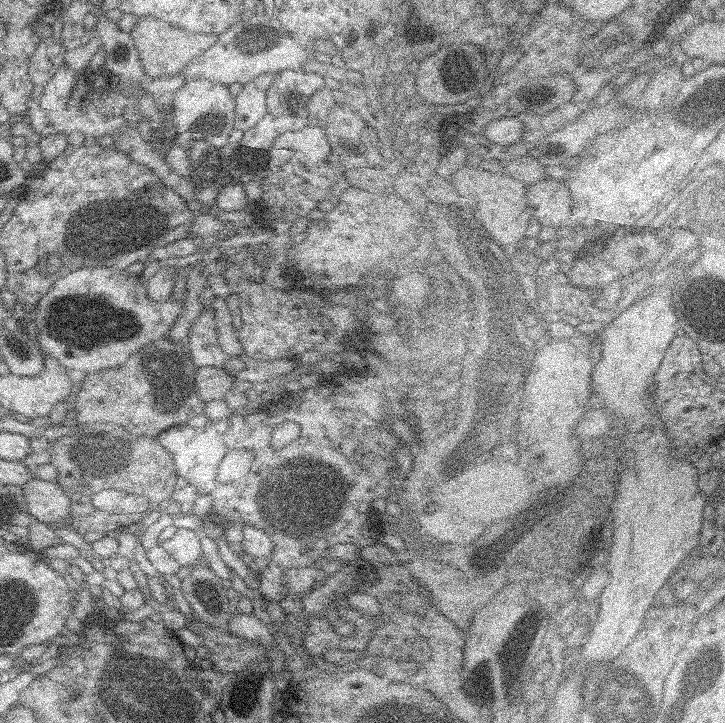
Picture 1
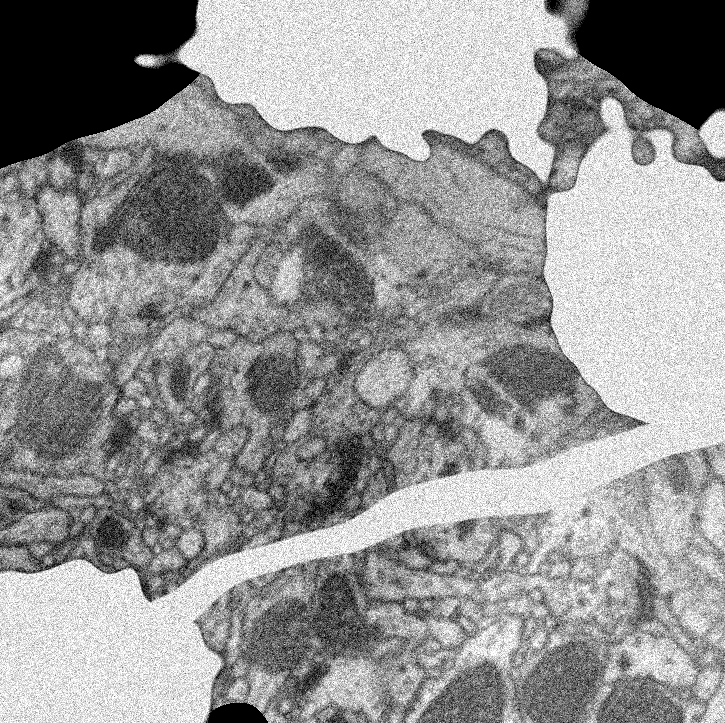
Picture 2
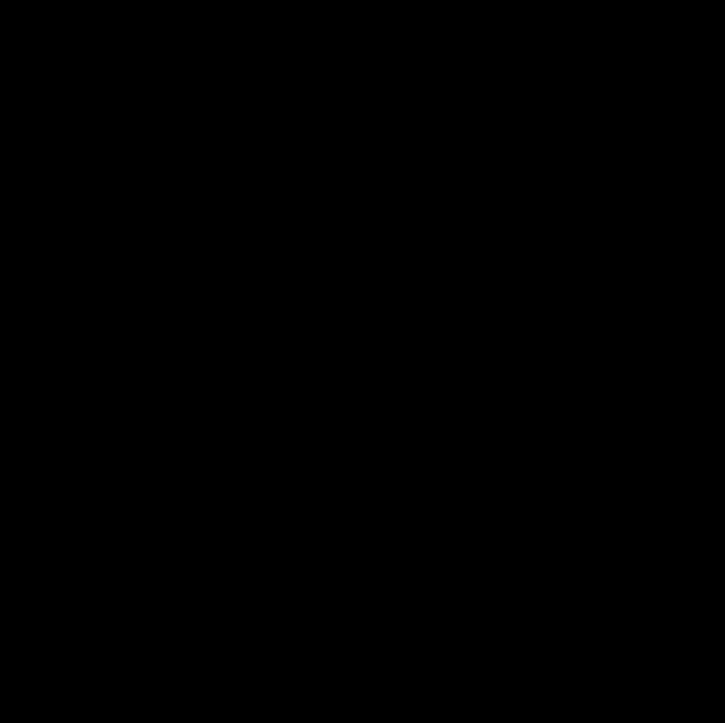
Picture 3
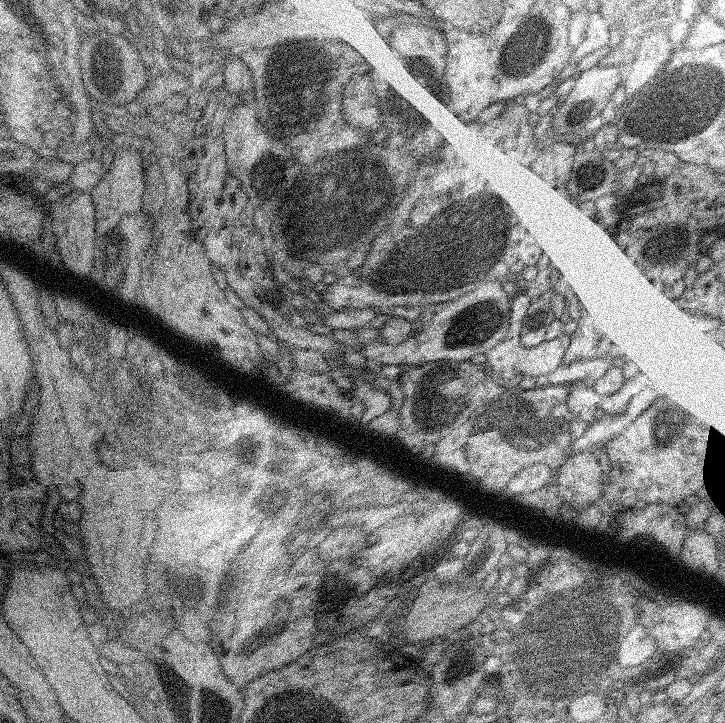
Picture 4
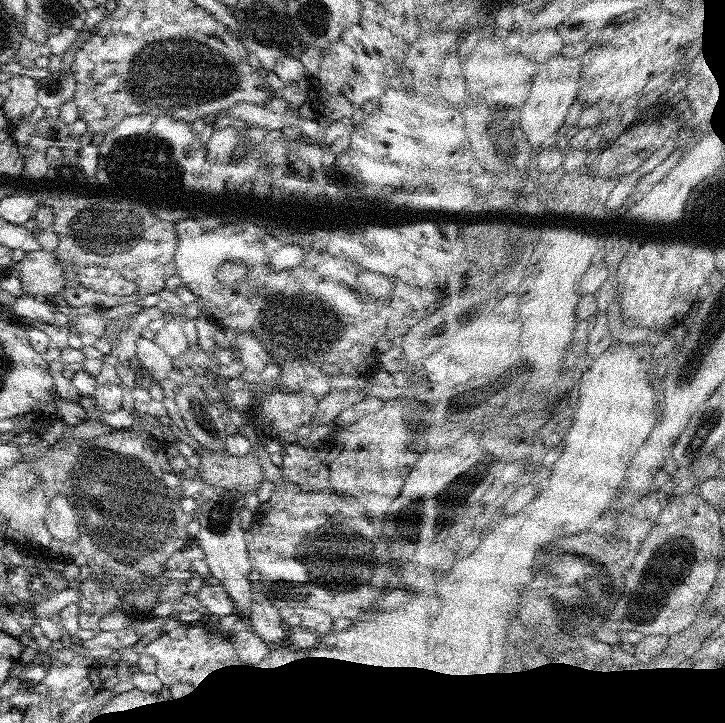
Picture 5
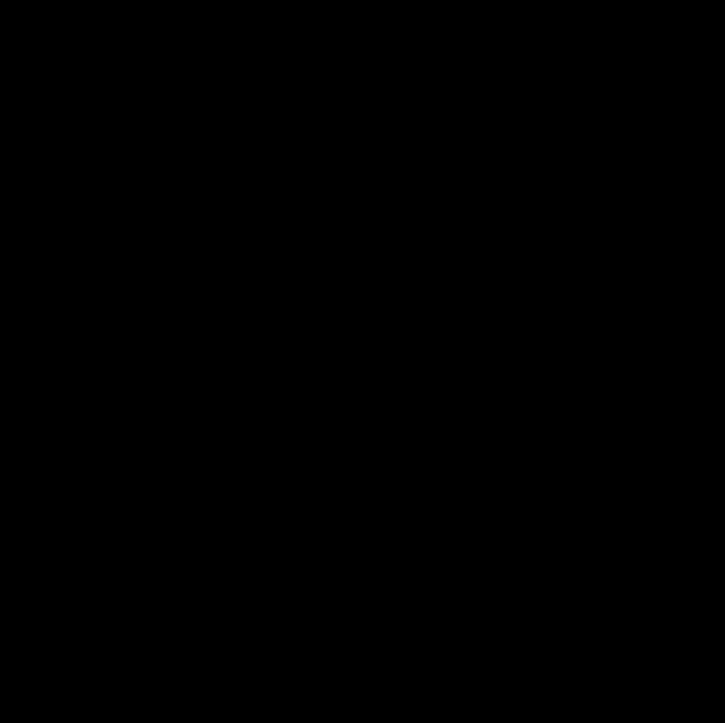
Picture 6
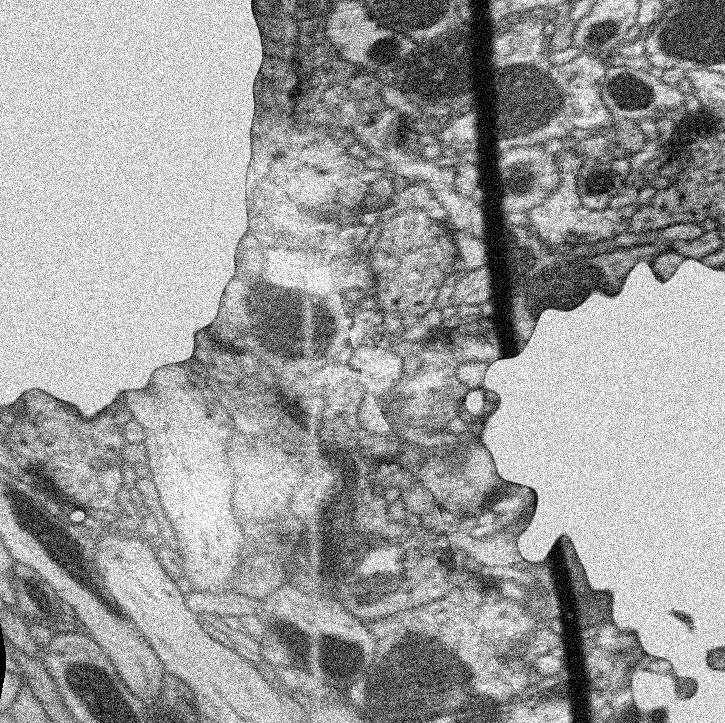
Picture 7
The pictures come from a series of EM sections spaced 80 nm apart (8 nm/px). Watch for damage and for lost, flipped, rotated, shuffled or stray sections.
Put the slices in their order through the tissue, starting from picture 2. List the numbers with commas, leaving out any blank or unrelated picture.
2, 7, 4, 5, 1

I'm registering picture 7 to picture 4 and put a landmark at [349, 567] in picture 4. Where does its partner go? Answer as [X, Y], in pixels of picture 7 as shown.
[435, 529]

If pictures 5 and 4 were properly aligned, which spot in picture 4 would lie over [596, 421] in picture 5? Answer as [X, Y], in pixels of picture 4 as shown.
[60, 613]

